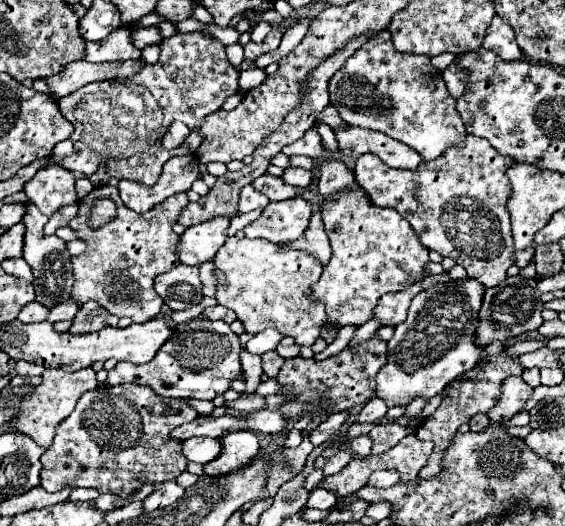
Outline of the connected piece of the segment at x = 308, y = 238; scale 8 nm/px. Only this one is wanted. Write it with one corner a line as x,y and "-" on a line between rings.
319,211
313,213
305,233
299,239
295,239
295,241
287,241
285,247
287,249
307,251
309,255
313,255
325,267
329,263
329,259
331,259
331,247
329,247
329,239
325,235
325,229
323,229
321,213

